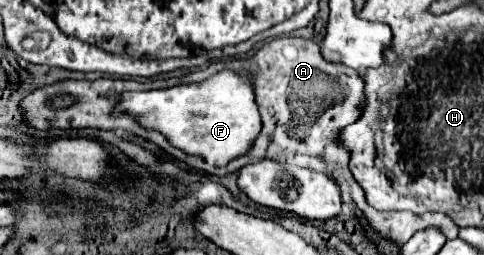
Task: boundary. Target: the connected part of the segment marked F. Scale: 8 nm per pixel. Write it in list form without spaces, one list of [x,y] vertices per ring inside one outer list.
[[[222,71],[202,83],[178,85],[158,91],[130,91],[114,113],[130,113],[144,127],[156,129],[178,149],[200,155],[212,165],[226,165],[246,153],[260,131],[260,115],[248,79],[234,71]]]

